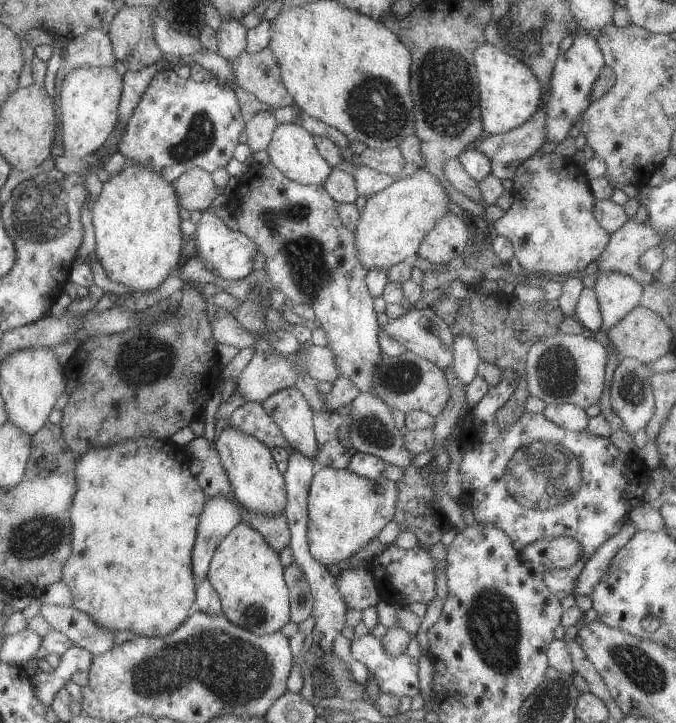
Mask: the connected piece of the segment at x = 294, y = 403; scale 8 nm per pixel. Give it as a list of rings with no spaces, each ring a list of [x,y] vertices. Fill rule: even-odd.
[[[296,386],[275,392],[262,406],[293,448],[308,458],[316,459],[318,441],[314,430],[314,412],[308,399]]]

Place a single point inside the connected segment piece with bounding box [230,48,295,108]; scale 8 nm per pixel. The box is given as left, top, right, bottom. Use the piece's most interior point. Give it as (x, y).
(259, 73)

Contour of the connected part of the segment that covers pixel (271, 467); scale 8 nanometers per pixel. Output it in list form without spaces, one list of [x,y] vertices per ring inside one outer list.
[[[228,426],[221,432],[214,446],[218,450],[236,500],[248,512],[254,512],[254,514],[282,514],[285,512],[287,488],[284,474],[278,470],[278,464],[266,444],[250,434],[244,434],[238,428]]]

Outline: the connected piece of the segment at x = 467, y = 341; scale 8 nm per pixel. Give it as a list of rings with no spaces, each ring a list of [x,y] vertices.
[[[468,334],[455,336],[453,342],[453,368],[456,372],[456,378],[460,382],[464,382],[464,386],[474,380],[480,361],[480,352],[476,348],[476,342]]]

